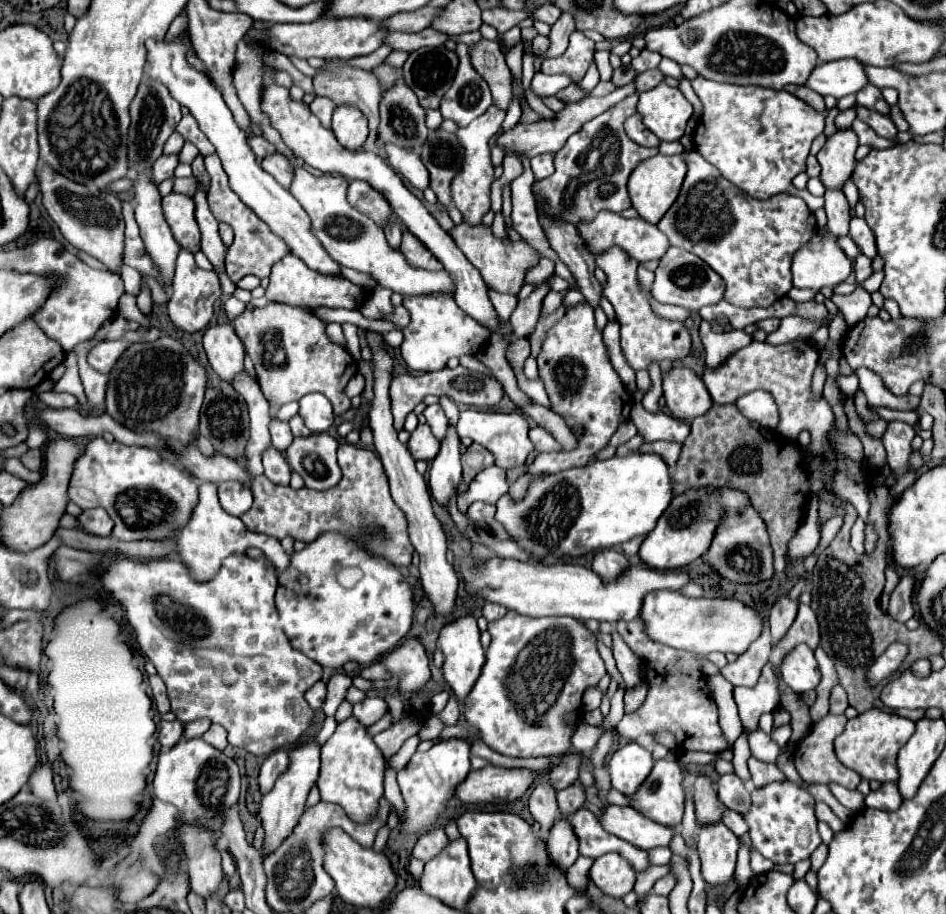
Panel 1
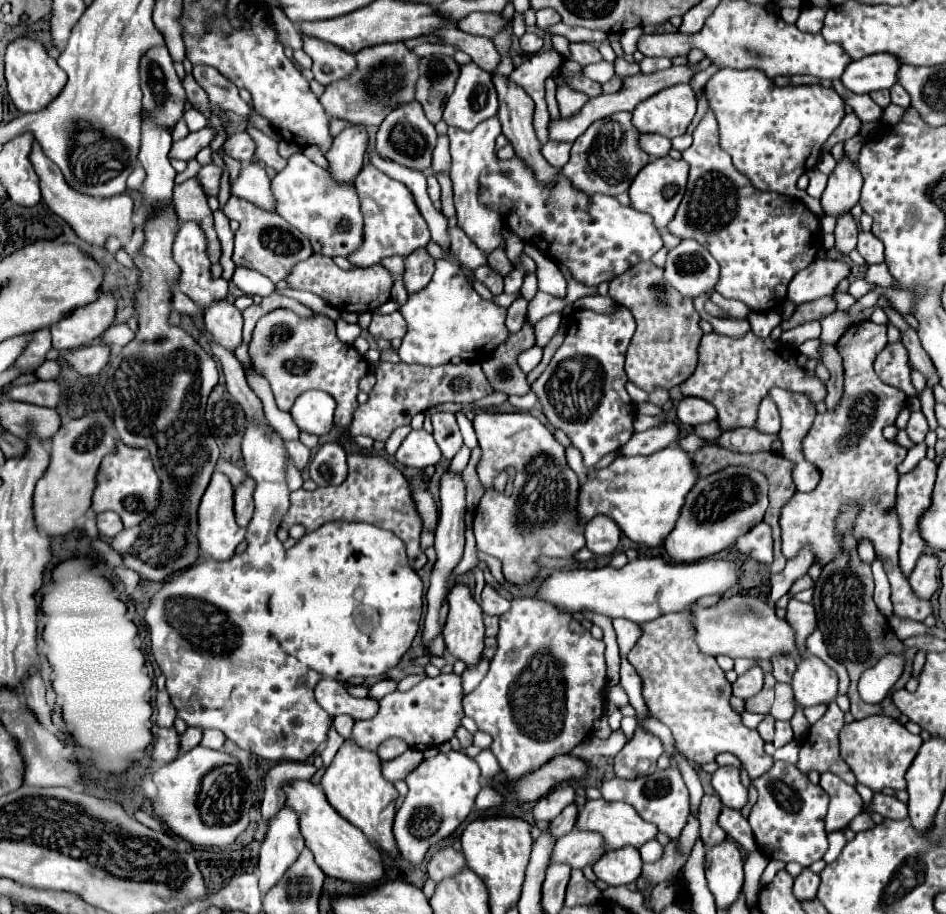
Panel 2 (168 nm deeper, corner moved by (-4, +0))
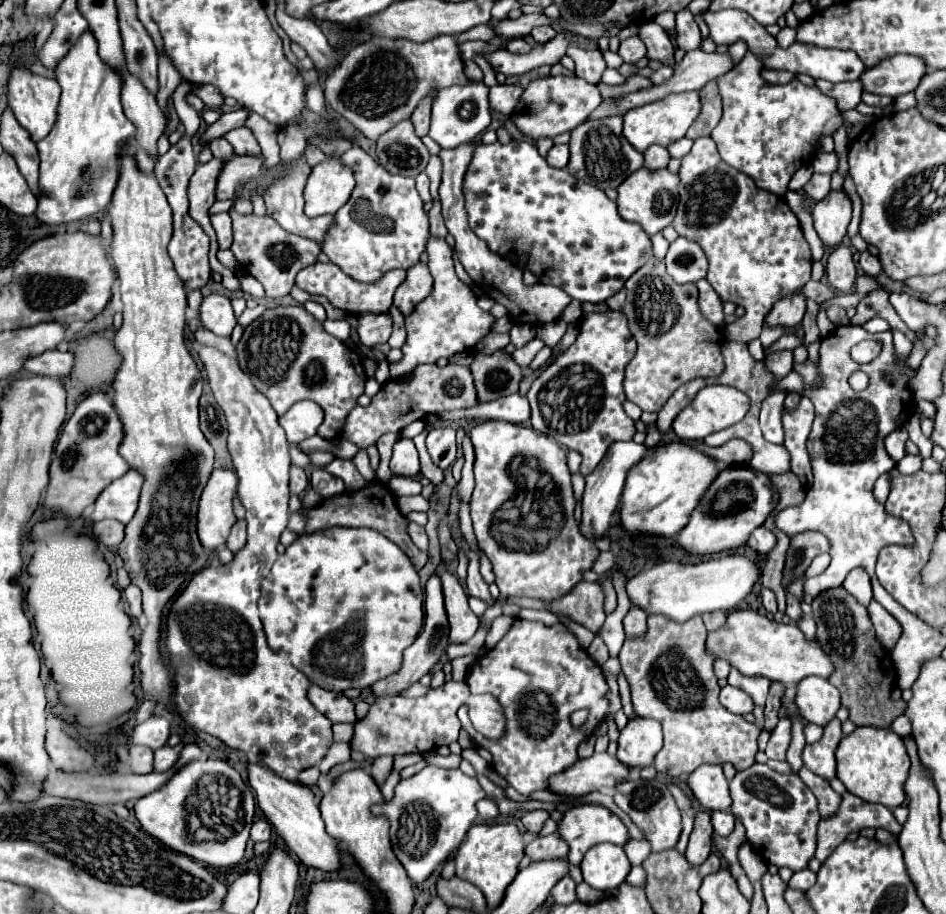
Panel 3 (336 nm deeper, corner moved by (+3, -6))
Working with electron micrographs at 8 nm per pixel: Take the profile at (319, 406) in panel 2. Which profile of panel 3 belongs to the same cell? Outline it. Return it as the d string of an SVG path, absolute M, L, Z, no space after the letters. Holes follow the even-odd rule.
M306 399L294 403L286 415L278 417L278 423L286 431L290 443L302 443L304 439L318 433L322 419L324 419L324 411L314 401Z

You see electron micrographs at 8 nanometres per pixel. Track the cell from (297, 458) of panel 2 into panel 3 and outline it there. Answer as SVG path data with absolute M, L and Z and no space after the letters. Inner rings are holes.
M290 465L290 493L302 495L306 491L306 487L308 487L308 477L306 477L304 469Z

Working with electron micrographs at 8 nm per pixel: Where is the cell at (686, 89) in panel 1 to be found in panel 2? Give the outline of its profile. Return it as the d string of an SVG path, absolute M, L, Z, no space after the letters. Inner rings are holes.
M713 111L693 131L693 145L683 151L683 159L691 167L687 193L667 229L681 239L699 241L719 261L721 275L715 291L723 297L739 299L757 313L781 307L793 275L805 269L823 247L817 215L801 199L755 189L721 151Z

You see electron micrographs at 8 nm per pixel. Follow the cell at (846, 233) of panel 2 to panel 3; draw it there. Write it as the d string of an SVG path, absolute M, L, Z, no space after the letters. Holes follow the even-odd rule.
M838 245L828 257L826 275L836 291L852 291L856 281L856 265L852 259L852 249L848 245Z

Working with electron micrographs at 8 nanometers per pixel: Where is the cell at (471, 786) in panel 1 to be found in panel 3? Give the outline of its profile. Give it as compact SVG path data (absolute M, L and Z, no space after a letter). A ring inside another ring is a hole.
M594 753L588 759L580 759L566 771L552 775L548 789L554 795L582 797L602 787L614 787L618 781L626 779L628 767L624 767L616 757L608 753Z

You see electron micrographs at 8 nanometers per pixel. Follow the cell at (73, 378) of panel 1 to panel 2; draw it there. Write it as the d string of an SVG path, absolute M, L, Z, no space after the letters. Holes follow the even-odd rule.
M121 323L121 325L113 325L109 331L103 333L103 341L105 341L107 345L123 347L123 345L127 345L131 339L133 339L133 331L131 331L125 323Z

